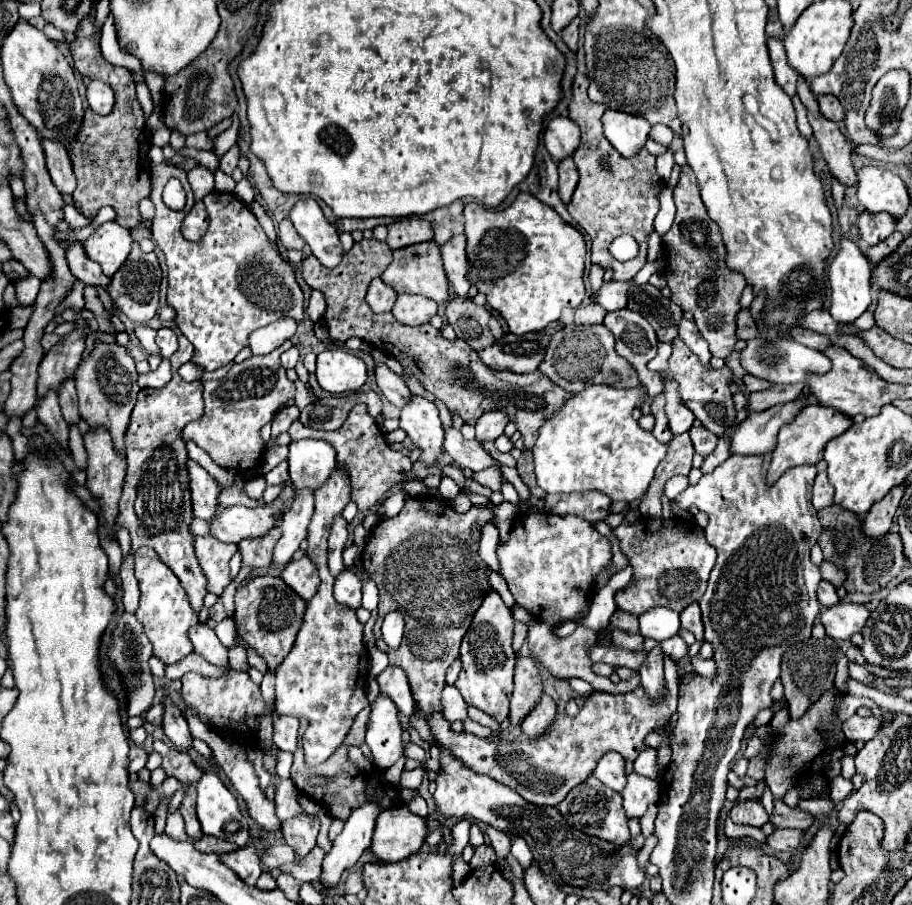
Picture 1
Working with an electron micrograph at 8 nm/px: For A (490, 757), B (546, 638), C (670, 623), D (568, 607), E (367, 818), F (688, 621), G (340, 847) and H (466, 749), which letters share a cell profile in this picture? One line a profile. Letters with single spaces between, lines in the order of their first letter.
A H
B
C
D
E G
F

